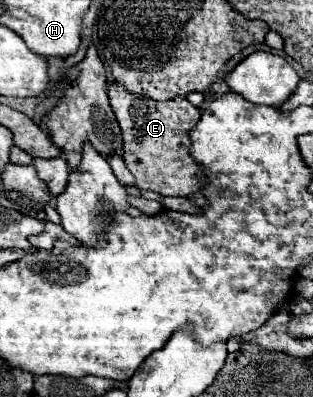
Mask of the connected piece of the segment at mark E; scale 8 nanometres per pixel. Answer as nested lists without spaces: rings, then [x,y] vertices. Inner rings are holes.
[[[115,82],[109,86],[109,100],[123,132],[123,160],[135,176],[135,186],[161,196],[191,196],[199,192],[203,176],[199,164],[189,154],[189,130],[199,122],[201,110],[187,98],[155,102],[131,92],[127,94]]]

